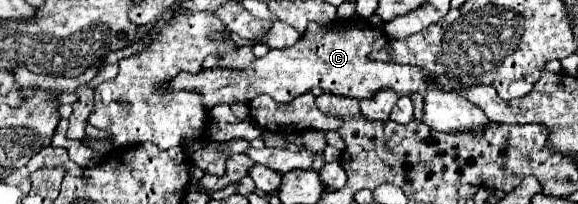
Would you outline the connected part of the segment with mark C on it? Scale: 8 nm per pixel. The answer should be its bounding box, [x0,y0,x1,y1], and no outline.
[167,19,443,111]

